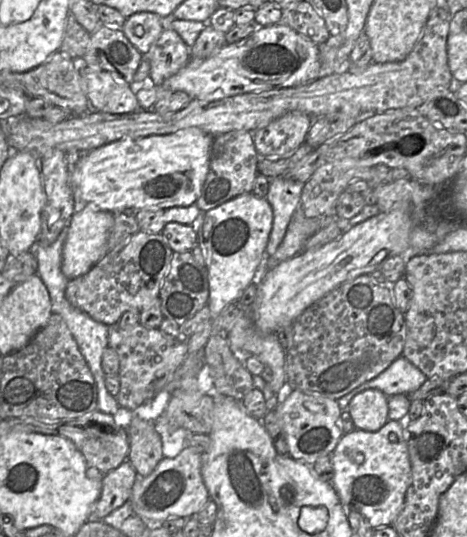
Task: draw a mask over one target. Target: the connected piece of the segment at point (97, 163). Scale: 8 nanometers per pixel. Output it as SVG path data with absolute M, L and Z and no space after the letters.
M188 127L171 134L125 137L84 153L70 173L75 195L84 203L118 214L126 209L165 210L196 203L209 170L213 136L198 127Z

